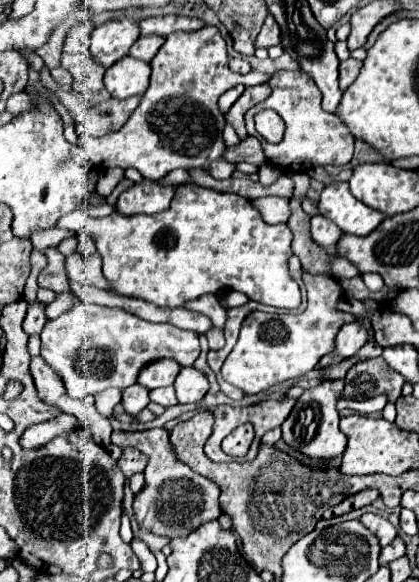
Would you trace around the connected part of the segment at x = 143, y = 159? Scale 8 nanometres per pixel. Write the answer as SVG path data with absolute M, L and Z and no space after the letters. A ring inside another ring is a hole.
M205 25L193 33L171 33L159 53L151 59L151 83L129 121L115 133L91 139L81 147L83 159L93 167L135 167L143 179L163 179L173 169L207 169L215 179L227 179L235 163L223 159L225 145L221 131L225 117L219 113L217 99L239 83L267 83L269 75L233 73L227 65L225 39L217 27Z

